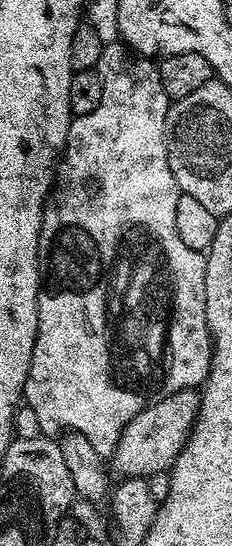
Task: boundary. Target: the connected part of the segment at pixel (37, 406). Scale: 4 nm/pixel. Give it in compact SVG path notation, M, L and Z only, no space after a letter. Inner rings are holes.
M108 43L103 46L96 68L104 85L104 97L100 105L87 115L71 118L66 147L56 168L54 186L48 202L42 208L42 228L38 234L38 261L44 268L44 278L38 288L38 328L32 349L32 361L28 365L28 377L22 390L25 406L31 407L39 421L41 434L58 437L71 430L88 437L92 449L103 457L113 456L116 445L132 417L140 413L155 399L163 399L177 391L201 388L210 372L212 344L206 320L206 257L196 249L188 249L176 233L176 201L179 189L176 177L168 167L164 121L172 100L164 93L160 81L158 63L153 58L139 55L125 43Z

